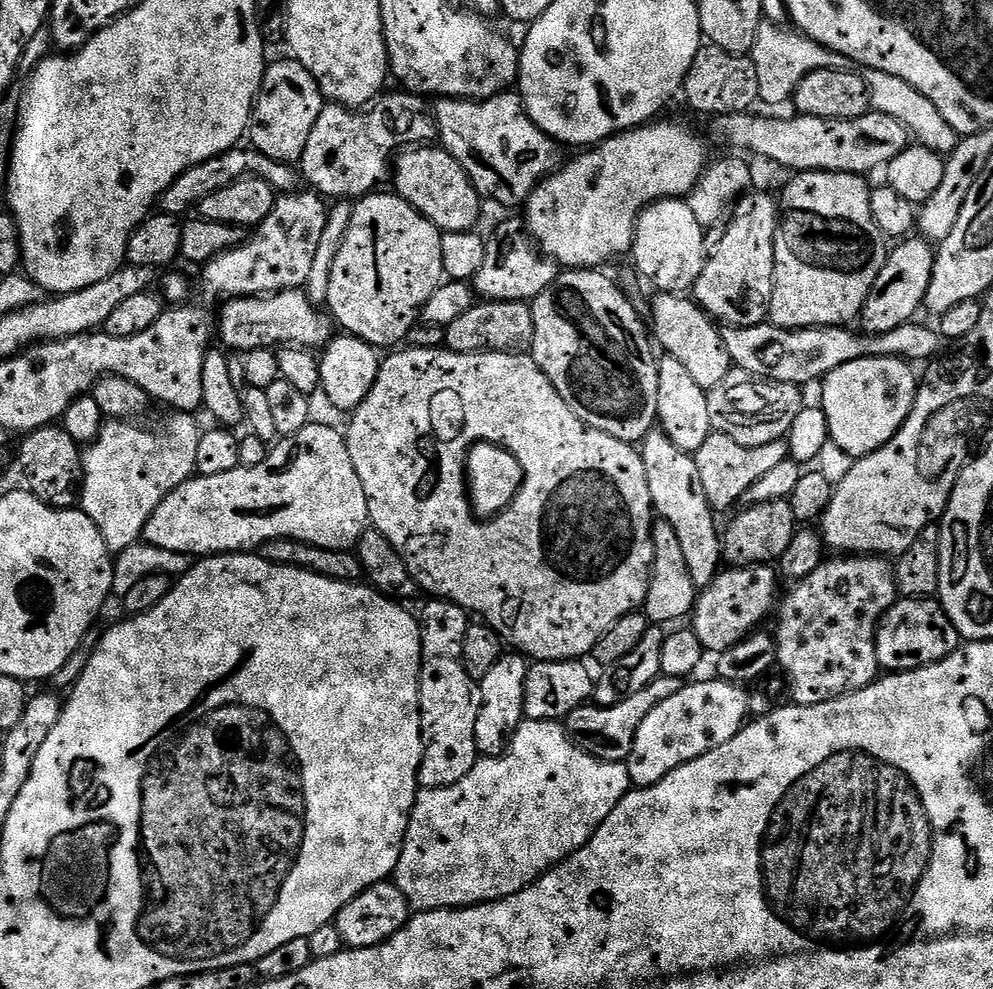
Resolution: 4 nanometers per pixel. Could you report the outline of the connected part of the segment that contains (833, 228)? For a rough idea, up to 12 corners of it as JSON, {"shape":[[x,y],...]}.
{"shape":[[854,172],[779,193],[767,323],[851,325],[888,260]]}

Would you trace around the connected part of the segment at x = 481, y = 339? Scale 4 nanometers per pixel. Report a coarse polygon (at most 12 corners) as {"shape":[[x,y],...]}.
{"shape":[[478,302],[444,329],[450,352],[534,342],[528,302]]}

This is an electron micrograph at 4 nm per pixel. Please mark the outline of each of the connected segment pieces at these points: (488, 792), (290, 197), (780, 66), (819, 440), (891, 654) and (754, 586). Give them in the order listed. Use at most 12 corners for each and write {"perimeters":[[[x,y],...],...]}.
{"perimeters":[[[563,723],[426,788],[394,882],[417,913],[518,894],[633,787]],[[277,195],[256,233],[203,265],[202,303],[303,289],[329,205]],[[761,21],[750,59],[759,101],[778,106],[806,74],[845,68],[872,108],[923,147],[958,134],[914,86],[862,66],[793,29]],[[806,406],[786,443],[751,448],[713,432],[694,453],[713,510],[791,456],[811,465],[829,439],[826,414]],[[897,599],[880,620],[881,669],[913,672],[962,643],[939,599]],[[729,567],[699,593],[690,627],[705,653],[751,636],[777,573]]]}

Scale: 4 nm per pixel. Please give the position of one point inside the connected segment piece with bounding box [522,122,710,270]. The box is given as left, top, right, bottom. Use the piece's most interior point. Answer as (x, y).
(582, 216)

